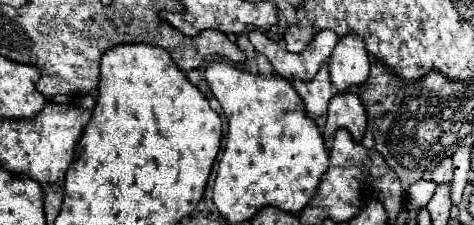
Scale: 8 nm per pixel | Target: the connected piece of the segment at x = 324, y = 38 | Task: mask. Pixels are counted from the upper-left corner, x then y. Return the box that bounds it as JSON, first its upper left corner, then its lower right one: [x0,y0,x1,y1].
[248,30,338,80]

